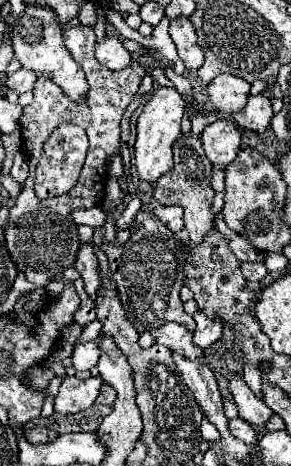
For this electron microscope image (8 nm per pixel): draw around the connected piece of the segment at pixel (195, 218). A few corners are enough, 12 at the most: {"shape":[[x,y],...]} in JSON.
{"shape":[[198,135],[174,141],[158,203],[180,205],[190,247],[214,229],[212,163]]}

